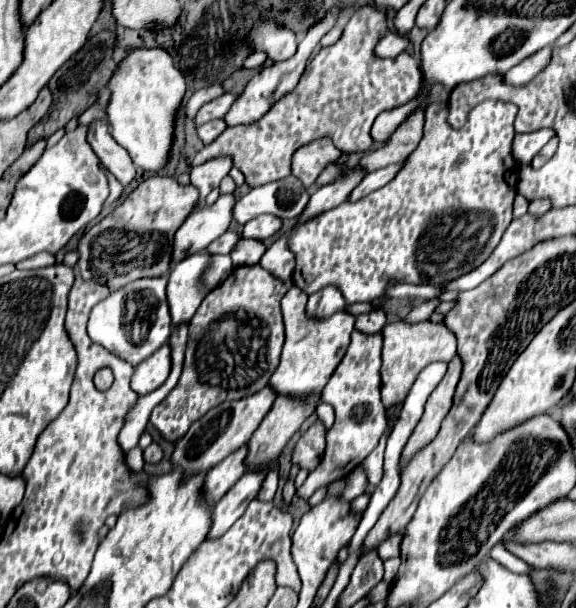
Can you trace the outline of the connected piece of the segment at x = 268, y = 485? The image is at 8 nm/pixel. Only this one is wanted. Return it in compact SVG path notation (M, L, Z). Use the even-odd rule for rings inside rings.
M274 466L274 468L272 468L272 472L266 476L266 480L264 480L262 488L260 488L258 500L262 500L262 502L270 502L270 500L274 498L276 488L278 488L278 470L276 470L276 466Z

